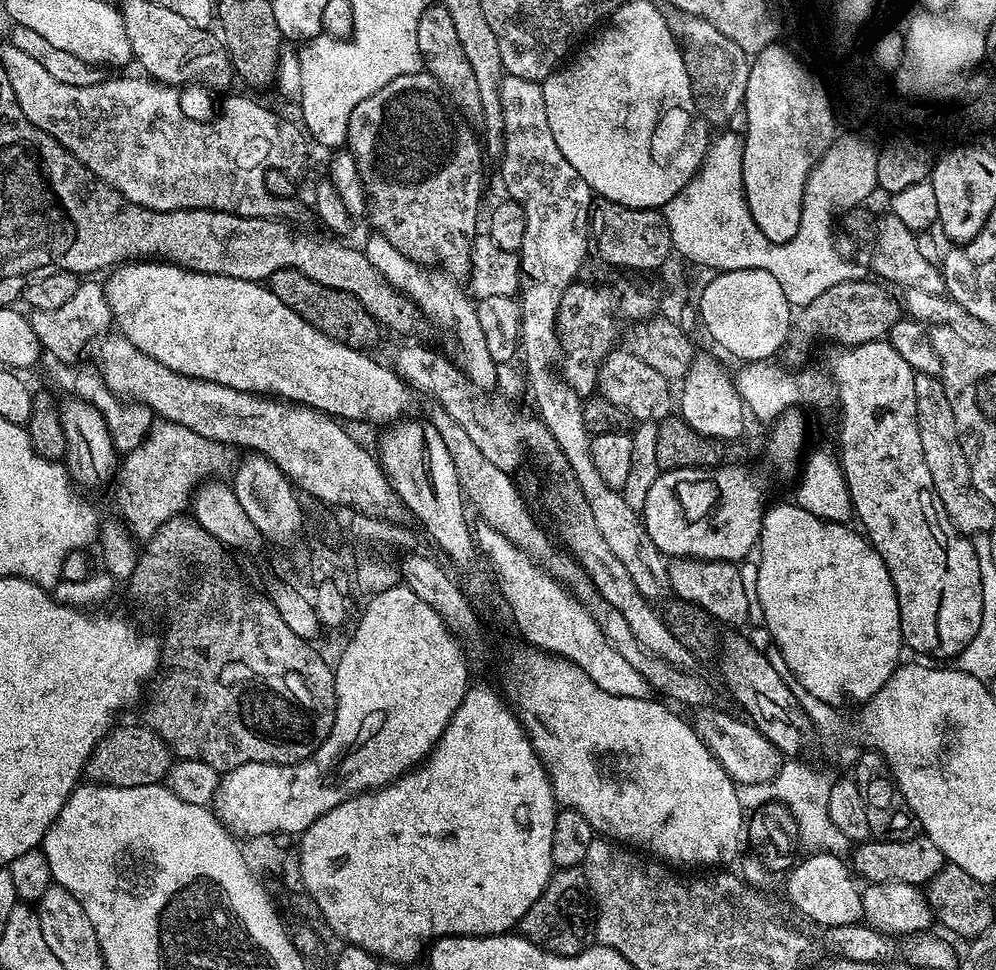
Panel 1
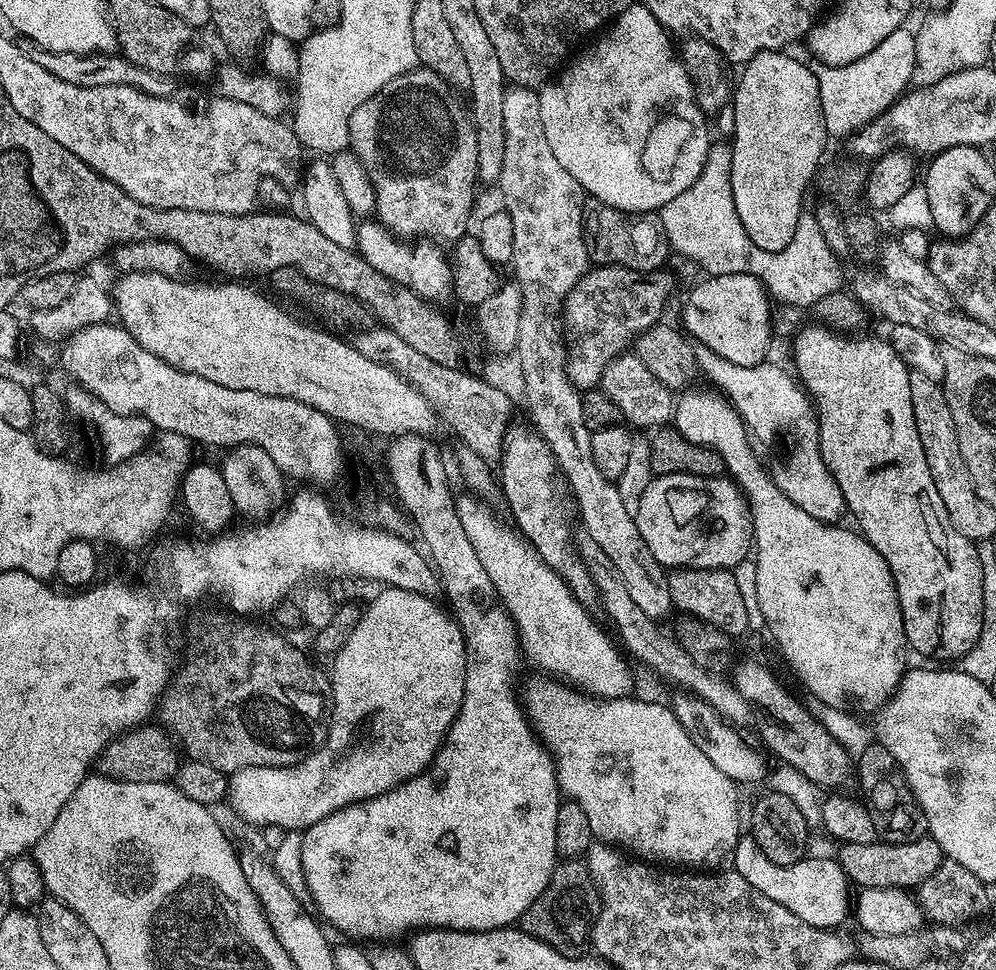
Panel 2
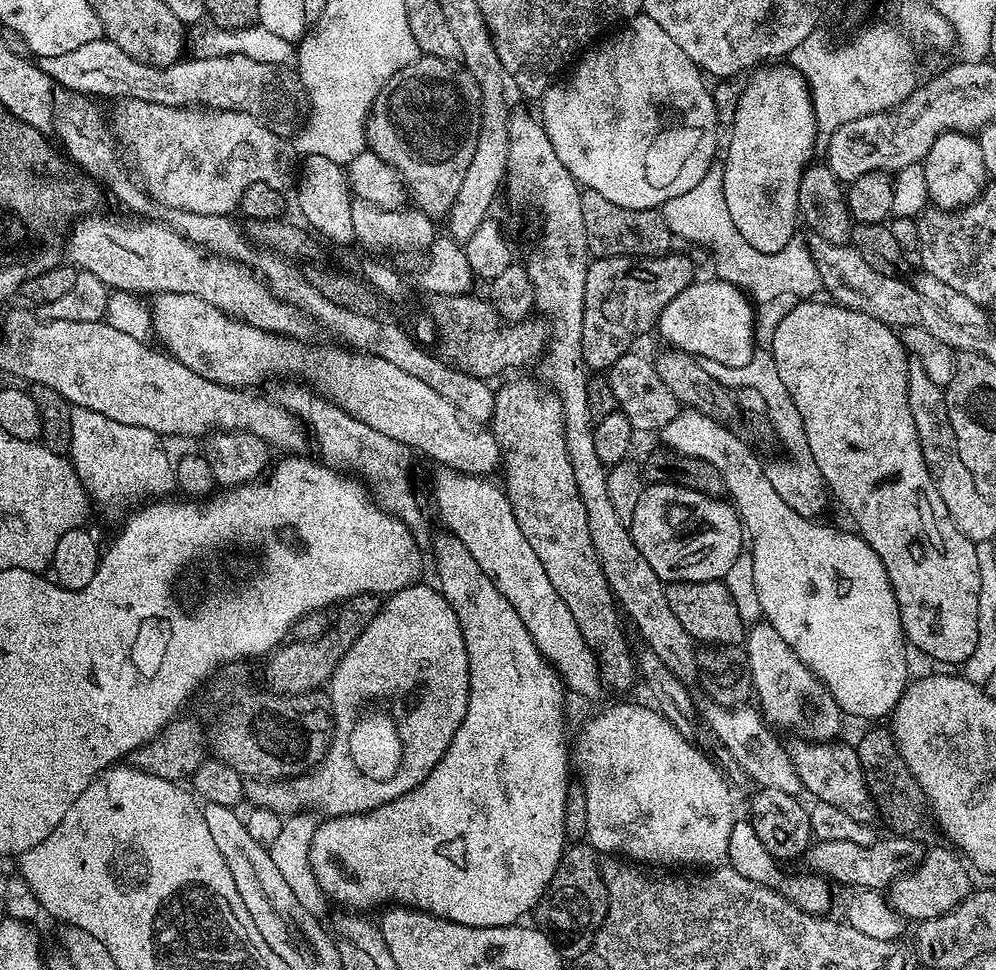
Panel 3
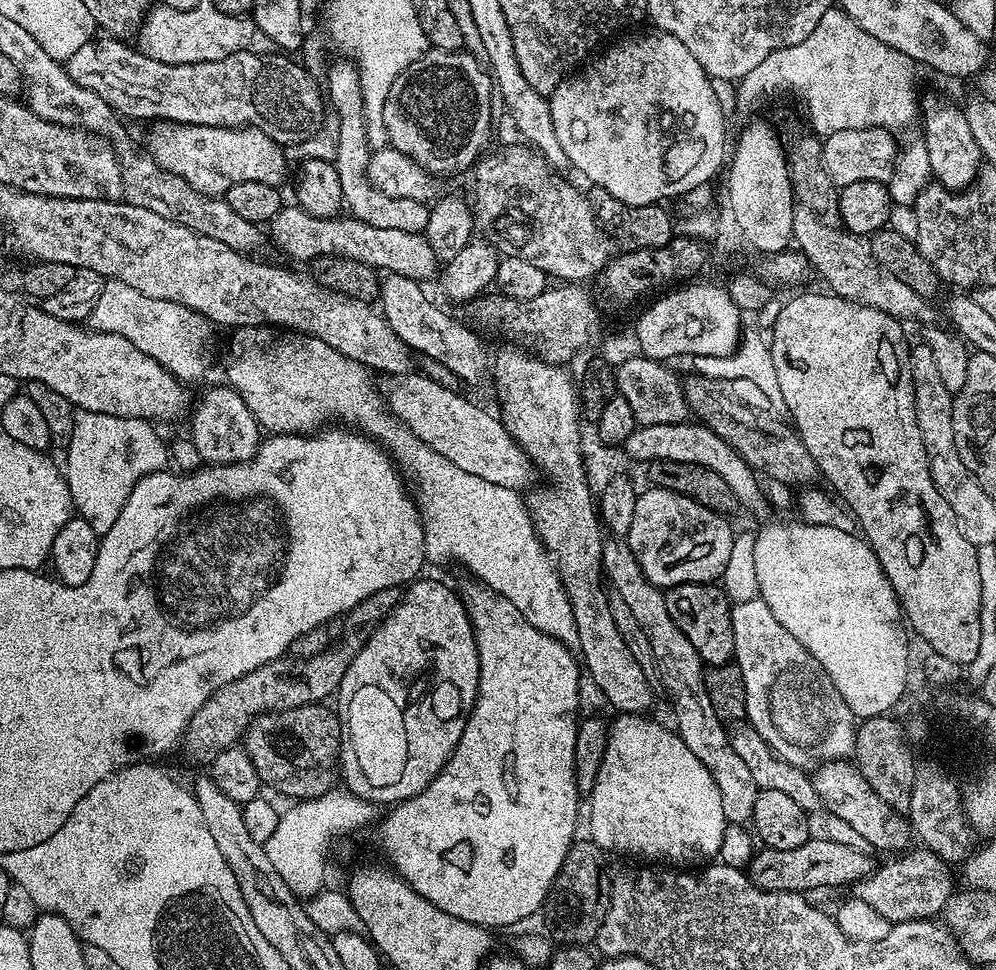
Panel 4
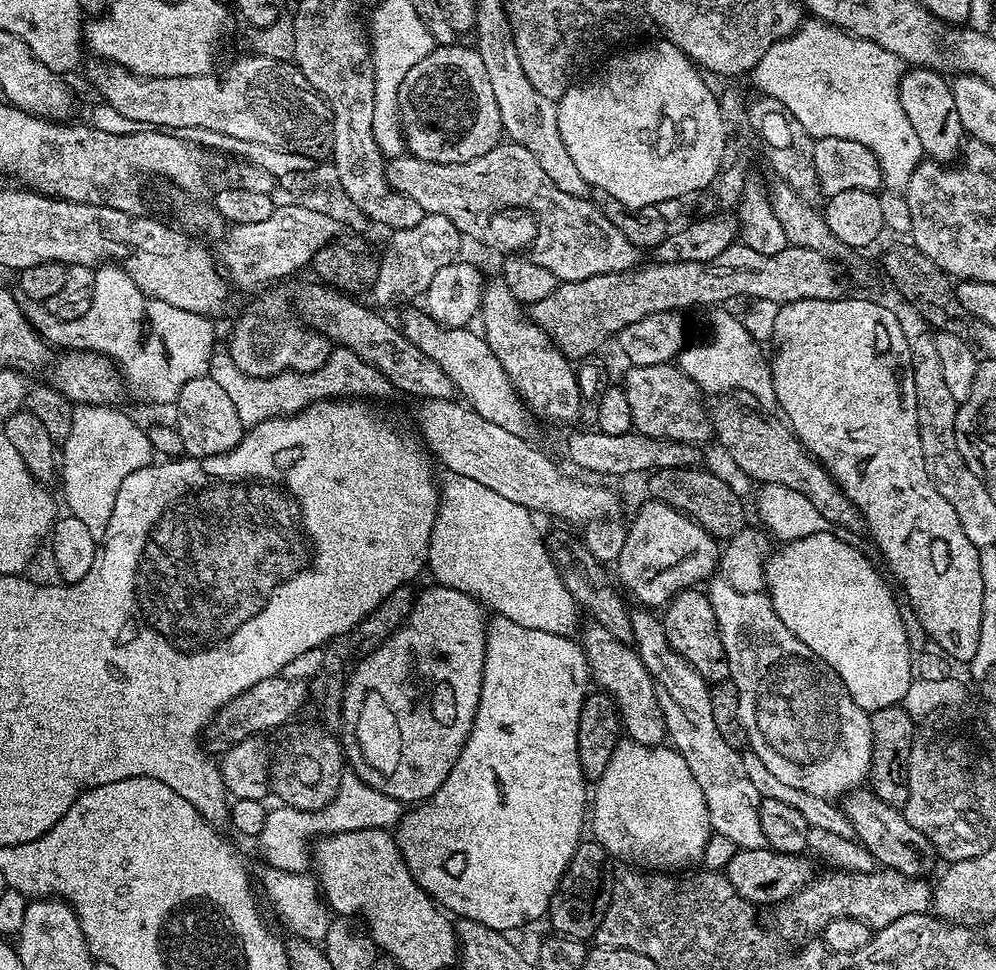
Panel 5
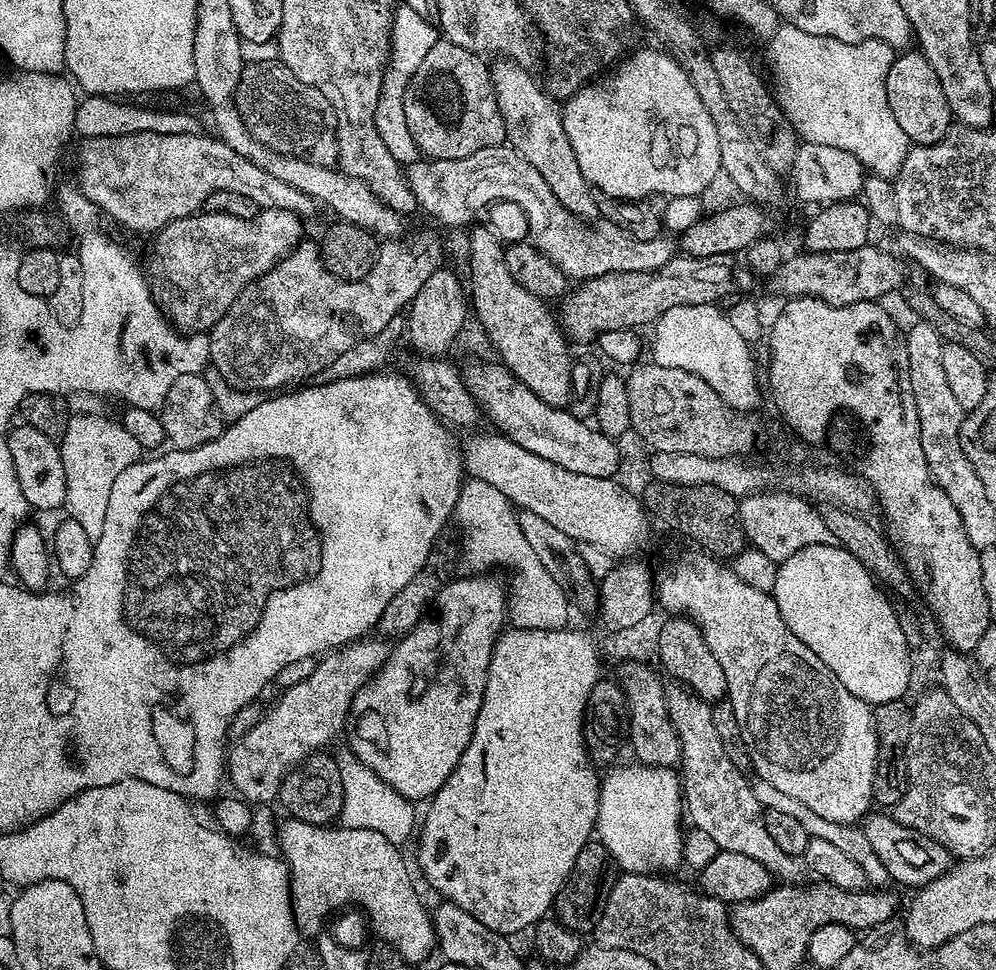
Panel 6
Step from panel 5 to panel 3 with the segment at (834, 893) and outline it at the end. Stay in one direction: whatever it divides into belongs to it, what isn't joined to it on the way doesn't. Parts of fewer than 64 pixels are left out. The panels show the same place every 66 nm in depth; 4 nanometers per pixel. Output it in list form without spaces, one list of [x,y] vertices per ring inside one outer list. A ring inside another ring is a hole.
[[[929,847],[911,872],[892,881],[890,903],[905,921],[919,922],[944,916],[947,912],[953,912],[973,891],[974,885],[968,877],[969,865],[951,847],[948,848]]]

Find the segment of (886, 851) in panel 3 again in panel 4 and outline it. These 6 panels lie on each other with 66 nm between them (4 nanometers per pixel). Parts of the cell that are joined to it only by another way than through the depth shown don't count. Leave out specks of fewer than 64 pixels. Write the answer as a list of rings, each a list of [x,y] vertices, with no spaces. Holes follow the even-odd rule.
[[[808,839],[802,846],[794,846],[794,850],[774,850],[761,847],[752,857],[752,863],[747,865],[746,875],[752,883],[757,884],[767,892],[798,892],[807,893],[807,888],[840,888],[843,884],[849,886],[869,877],[874,871],[873,857],[858,850],[851,849],[841,843],[832,841],[814,841]]]

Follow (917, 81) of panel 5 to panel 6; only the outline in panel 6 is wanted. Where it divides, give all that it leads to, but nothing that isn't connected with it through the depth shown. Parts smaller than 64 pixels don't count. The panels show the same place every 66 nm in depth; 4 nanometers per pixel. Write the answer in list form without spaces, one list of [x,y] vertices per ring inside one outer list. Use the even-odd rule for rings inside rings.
[[[904,50],[897,55],[890,66],[890,74],[886,74],[886,98],[890,102],[890,110],[894,110],[894,118],[898,118],[898,126],[906,130],[906,138],[913,145],[936,144],[954,123],[946,94],[942,94],[942,82],[938,82],[934,66],[930,66],[919,50]]]

